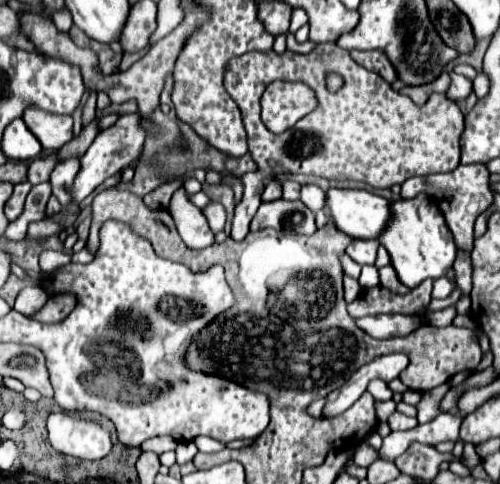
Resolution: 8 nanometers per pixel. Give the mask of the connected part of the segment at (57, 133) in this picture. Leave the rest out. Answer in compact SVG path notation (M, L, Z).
M27 109L23 115L25 125L39 139L45 151L57 151L73 139L73 119L53 115L41 109Z

